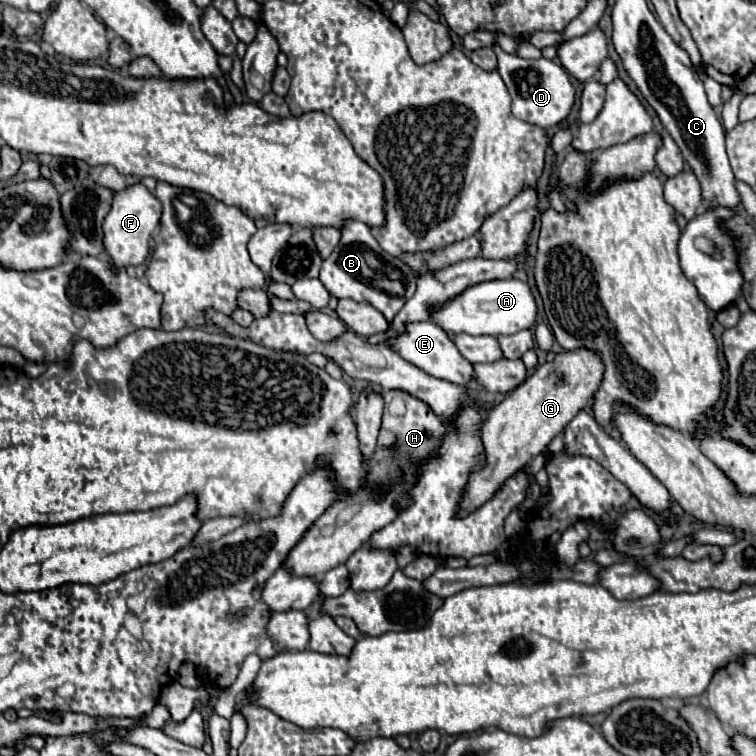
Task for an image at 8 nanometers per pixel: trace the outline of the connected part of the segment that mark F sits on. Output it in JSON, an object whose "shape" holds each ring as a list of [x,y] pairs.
{"shape":[[[140,183],[126,187],[124,191],[116,191],[114,193],[114,203],[110,213],[104,219],[102,231],[104,231],[104,251],[110,257],[110,265],[114,271],[126,269],[128,265],[136,267],[140,263],[144,263],[144,259],[148,257],[150,251],[150,235],[154,231],[154,227],[158,225],[162,215],[162,205],[160,201]]]}

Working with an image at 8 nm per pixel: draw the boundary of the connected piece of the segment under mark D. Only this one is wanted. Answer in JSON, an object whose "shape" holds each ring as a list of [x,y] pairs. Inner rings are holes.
{"shape":[[[492,45],[492,49],[498,57],[500,75],[512,95],[512,115],[516,119],[522,119],[526,123],[546,129],[562,123],[568,117],[574,105],[574,85],[570,83],[570,75],[560,63],[544,57],[540,59],[514,57],[510,53],[504,53],[500,45]]]}

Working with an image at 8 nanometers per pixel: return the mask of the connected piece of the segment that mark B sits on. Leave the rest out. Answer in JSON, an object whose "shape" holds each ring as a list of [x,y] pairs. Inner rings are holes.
{"shape":[[[350,221],[342,229],[342,239],[334,247],[328,259],[324,259],[320,269],[320,283],[328,289],[330,295],[336,299],[354,299],[354,301],[368,301],[372,303],[390,323],[394,315],[404,307],[404,303],[414,295],[416,291],[416,277],[412,269],[398,257],[392,257],[390,253],[384,253],[384,249],[378,245],[374,235],[370,233],[368,225],[362,225],[360,221]]]}

